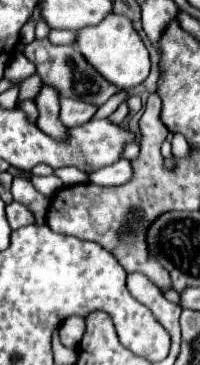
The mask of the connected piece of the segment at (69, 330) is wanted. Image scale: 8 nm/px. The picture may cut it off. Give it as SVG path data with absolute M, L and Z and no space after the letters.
M79 316L68 318L59 329L61 343L68 348L76 349L80 343L86 325L84 319Z

